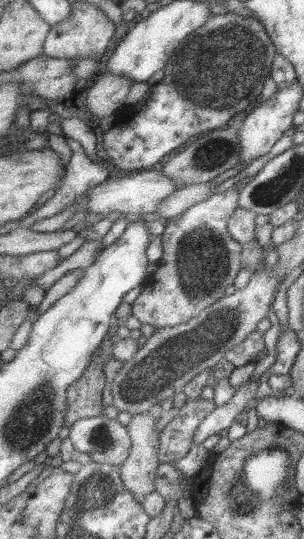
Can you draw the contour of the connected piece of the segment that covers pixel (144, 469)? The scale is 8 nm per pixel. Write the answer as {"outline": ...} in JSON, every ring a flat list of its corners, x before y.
{"outline":[[148,412,137,413,132,415,131,421,126,426,130,438,130,449,127,459,119,466,119,473,124,489,127,489,138,503,142,503,143,497,152,493,155,488,153,478,159,465,159,436,154,429,156,421]]}

